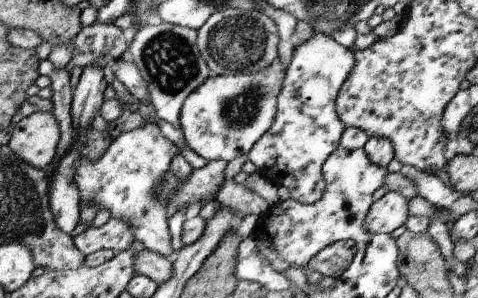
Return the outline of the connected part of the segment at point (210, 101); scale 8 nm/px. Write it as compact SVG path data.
M279 57L272 61L271 65L255 73L210 74L197 89L188 94L180 111L179 123L188 146L206 160L225 160L227 163L242 154L248 154L274 122L277 98L286 75L287 66L280 61Z

